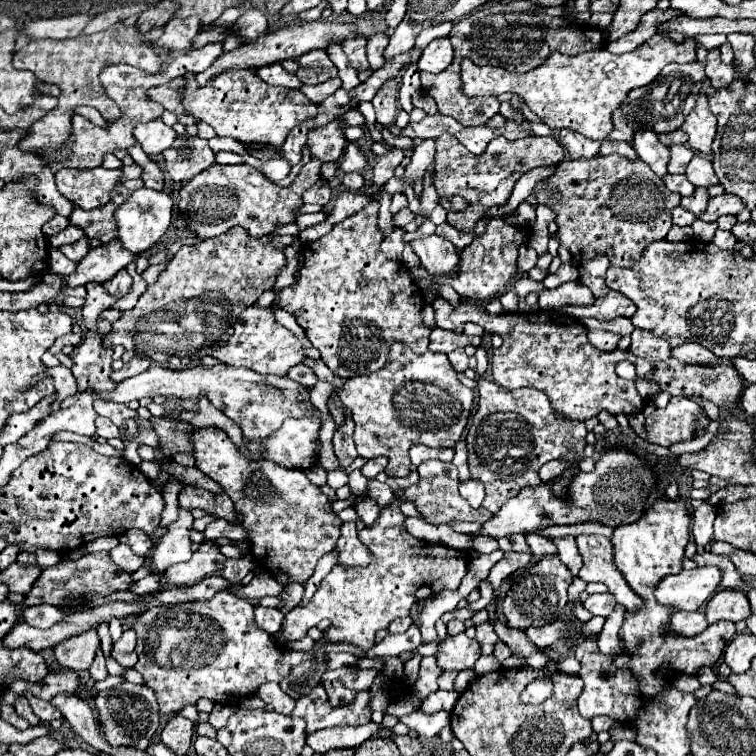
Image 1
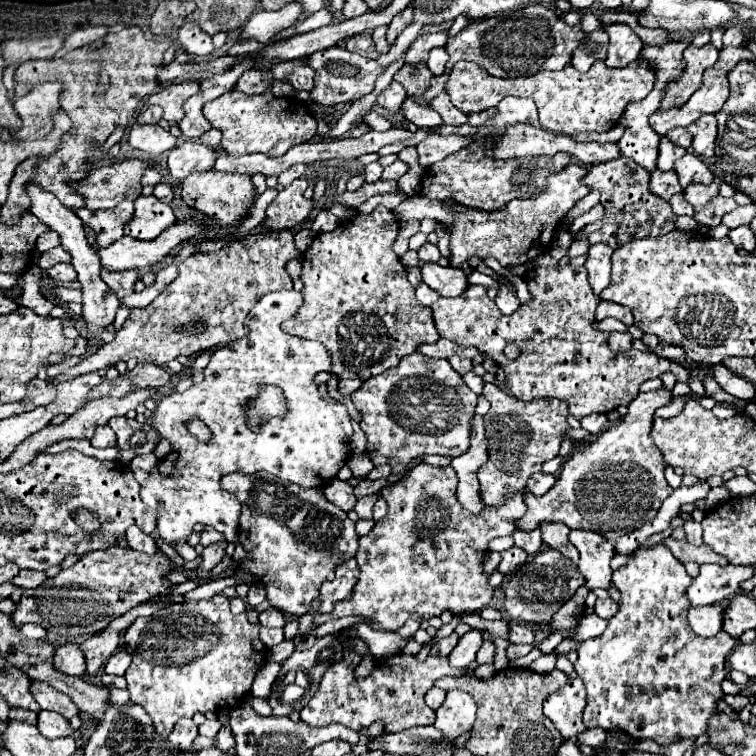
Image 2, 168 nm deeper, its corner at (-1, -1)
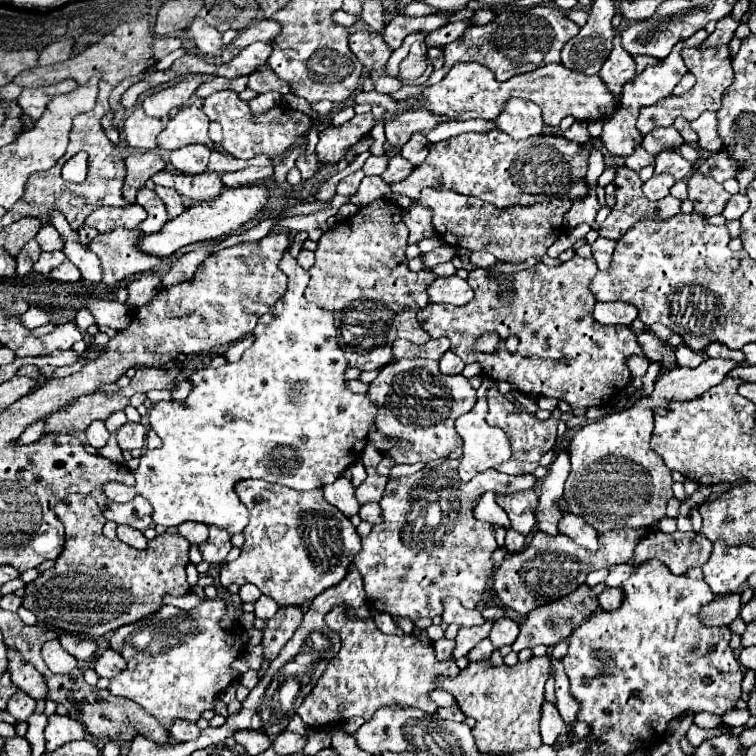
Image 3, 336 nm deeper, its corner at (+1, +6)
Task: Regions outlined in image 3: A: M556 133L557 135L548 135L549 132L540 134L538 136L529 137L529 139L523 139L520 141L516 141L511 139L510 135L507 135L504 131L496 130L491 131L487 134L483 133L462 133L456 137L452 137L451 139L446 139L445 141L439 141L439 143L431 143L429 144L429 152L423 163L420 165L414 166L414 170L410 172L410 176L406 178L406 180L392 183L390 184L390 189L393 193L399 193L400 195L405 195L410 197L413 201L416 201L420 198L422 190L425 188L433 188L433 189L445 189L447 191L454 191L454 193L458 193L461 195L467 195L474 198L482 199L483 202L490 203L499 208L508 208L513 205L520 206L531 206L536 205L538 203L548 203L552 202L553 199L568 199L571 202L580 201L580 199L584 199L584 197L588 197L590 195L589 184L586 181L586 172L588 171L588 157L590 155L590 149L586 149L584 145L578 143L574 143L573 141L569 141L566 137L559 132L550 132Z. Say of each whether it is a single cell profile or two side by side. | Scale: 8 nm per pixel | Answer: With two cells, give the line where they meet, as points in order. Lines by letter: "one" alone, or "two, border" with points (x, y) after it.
A: one

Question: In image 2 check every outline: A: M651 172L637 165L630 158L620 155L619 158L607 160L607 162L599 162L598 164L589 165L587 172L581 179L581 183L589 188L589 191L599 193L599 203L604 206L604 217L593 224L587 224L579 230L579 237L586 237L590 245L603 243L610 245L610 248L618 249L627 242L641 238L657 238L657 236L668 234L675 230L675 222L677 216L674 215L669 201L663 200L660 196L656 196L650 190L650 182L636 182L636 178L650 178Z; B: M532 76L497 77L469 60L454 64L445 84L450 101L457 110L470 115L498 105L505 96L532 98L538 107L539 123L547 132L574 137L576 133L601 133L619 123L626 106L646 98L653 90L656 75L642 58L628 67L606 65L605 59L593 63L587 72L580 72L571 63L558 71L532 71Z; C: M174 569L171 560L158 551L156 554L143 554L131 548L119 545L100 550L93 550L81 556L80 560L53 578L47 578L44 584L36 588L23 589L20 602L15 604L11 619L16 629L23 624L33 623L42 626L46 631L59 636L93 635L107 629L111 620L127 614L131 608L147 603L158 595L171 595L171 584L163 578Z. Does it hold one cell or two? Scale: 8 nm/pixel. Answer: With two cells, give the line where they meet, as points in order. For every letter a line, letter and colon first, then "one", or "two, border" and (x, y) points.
A: one
B: one
C: one

